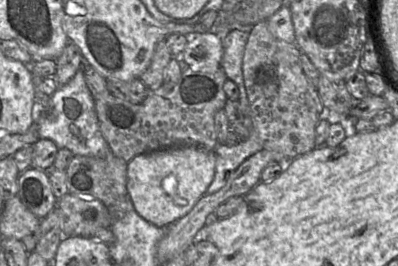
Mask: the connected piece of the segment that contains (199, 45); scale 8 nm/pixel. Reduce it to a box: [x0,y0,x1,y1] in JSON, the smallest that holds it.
[182,32,224,72]

